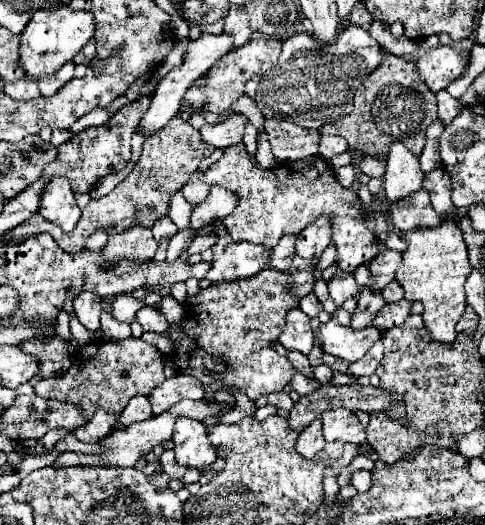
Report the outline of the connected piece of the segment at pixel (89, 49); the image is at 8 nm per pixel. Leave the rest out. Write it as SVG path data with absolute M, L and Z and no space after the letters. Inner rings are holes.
M90 41L72 61L74 61L74 63L86 63L86 65L90 65L90 63L94 63L94 55L96 55L96 51L94 51L94 41Z

